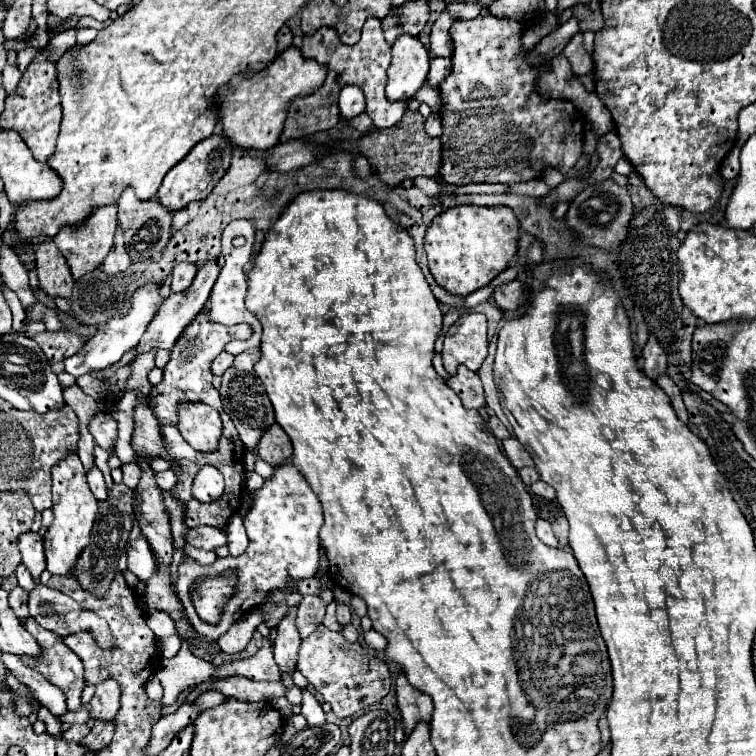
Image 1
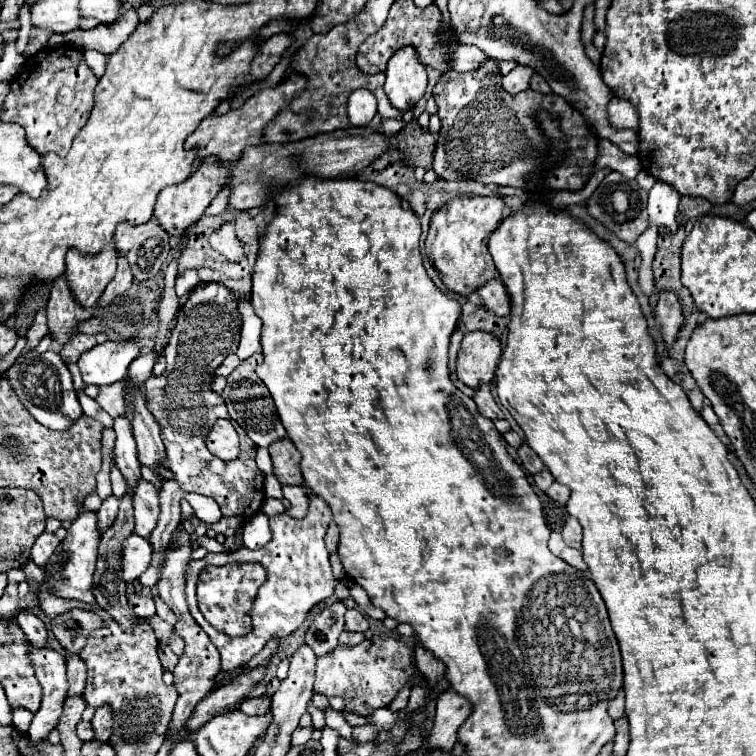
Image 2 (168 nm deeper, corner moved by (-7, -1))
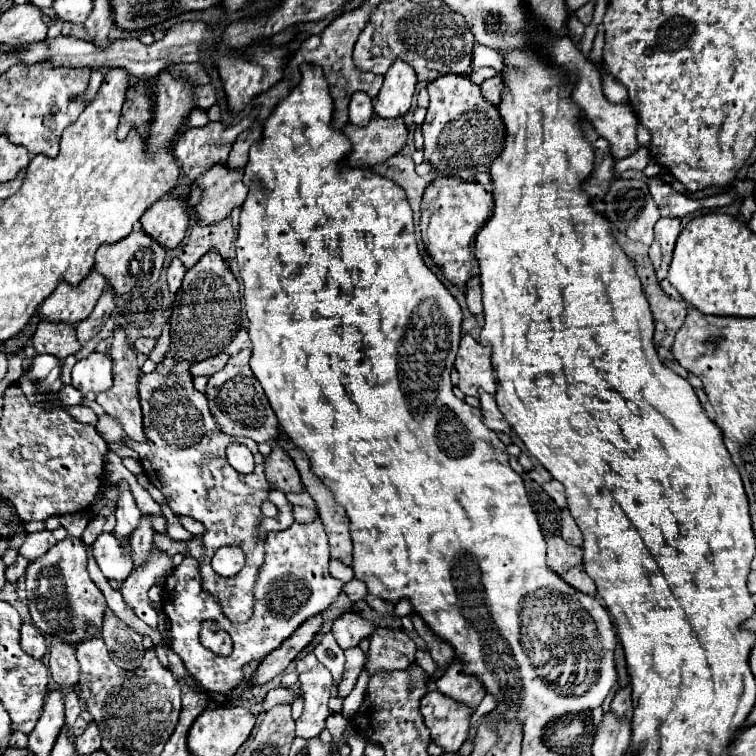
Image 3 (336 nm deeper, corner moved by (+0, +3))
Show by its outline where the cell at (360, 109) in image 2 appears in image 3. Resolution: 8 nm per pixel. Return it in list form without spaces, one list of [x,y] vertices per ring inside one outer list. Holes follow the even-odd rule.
[[[358,91],[350,99],[348,115],[350,115],[352,125],[360,125],[360,127],[368,125],[368,121],[372,119],[372,99],[368,95],[364,95],[362,91]]]

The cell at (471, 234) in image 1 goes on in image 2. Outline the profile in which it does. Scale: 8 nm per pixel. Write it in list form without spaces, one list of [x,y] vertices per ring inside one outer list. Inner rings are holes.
[[[459,195],[433,213],[425,251],[439,277],[451,291],[469,297],[473,291],[477,291],[479,285],[487,283],[487,279],[499,277],[487,251],[487,239],[509,213],[511,209],[503,203],[501,197],[483,195]]]

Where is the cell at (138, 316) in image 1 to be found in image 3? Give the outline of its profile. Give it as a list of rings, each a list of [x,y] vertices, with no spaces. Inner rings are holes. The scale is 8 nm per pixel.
[[[94,351],[86,359],[80,359],[72,369],[72,385],[84,395],[88,391],[108,391],[112,387],[112,357]]]

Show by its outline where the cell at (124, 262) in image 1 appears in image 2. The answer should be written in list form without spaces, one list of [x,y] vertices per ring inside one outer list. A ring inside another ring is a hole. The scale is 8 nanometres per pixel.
[[[119,257],[119,265],[117,265],[115,279],[107,285],[105,293],[101,295],[101,299],[99,299],[99,307],[101,307],[101,309],[109,307],[109,305],[113,303],[113,299],[115,299],[115,297],[123,295],[123,293],[131,287],[131,283],[133,283],[133,275],[131,275],[131,269],[127,267],[127,259]]]

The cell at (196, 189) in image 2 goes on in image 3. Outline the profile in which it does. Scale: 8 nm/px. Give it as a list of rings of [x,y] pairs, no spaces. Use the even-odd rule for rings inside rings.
[[[164,195],[142,215],[142,229],[154,237],[162,247],[174,249],[186,235],[192,207],[188,207],[186,197]]]

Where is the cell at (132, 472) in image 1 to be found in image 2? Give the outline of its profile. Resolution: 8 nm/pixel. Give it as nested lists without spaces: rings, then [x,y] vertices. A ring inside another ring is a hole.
[[[141,481],[135,489],[135,497],[133,497],[133,507],[135,507],[135,533],[139,537],[149,539],[149,535],[153,533],[157,519],[159,519],[159,491],[147,483]]]

